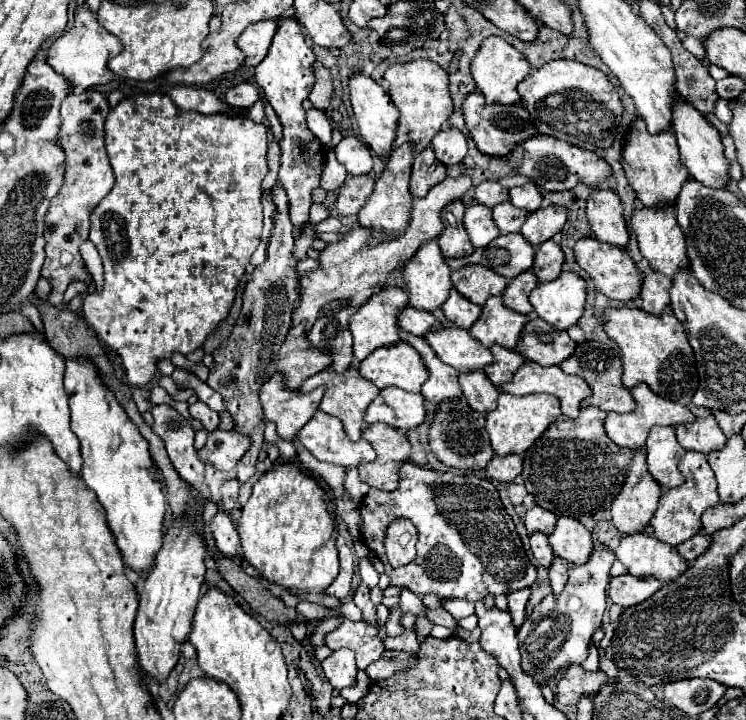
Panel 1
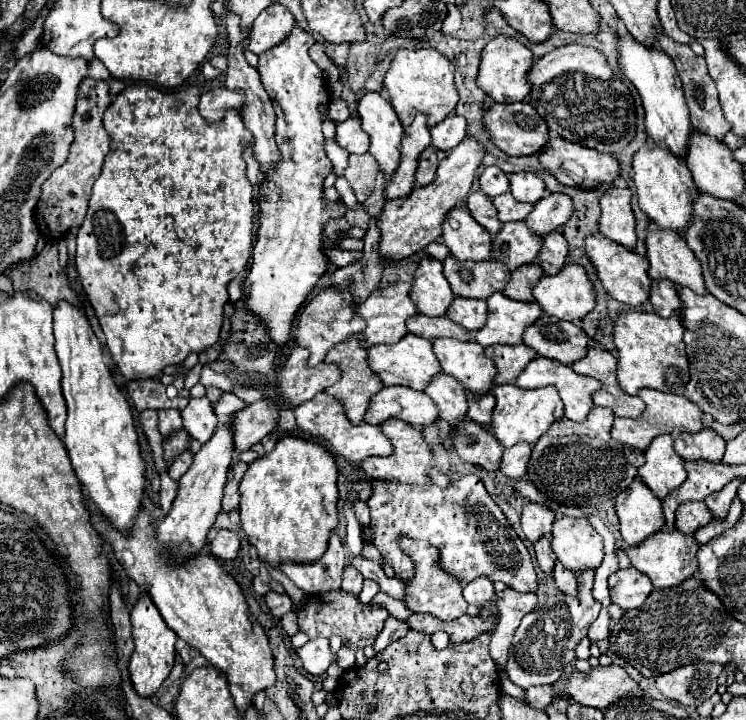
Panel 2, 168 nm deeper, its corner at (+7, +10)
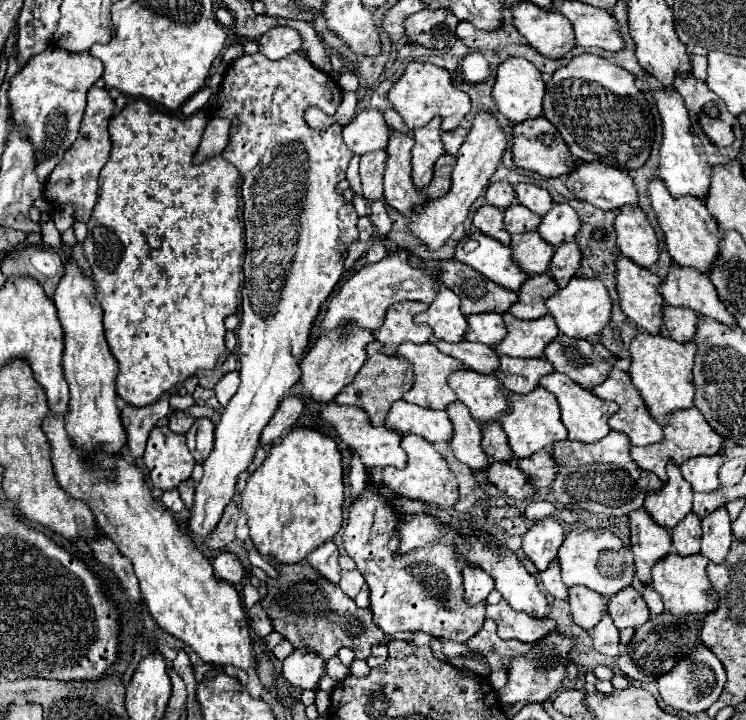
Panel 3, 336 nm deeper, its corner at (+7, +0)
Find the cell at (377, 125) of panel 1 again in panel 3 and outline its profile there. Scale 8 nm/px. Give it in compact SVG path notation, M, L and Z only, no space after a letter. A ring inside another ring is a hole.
M391 132L387 152L387 168L385 168L385 202L399 210L405 216L411 216L413 208L423 204L423 192L413 188L411 184L411 148L413 138L403 132Z

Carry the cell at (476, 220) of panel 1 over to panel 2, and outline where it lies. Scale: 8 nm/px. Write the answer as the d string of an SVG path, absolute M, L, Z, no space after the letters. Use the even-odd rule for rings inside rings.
M473 192L467 198L467 208L471 212L471 216L483 226L487 228L491 234L497 234L501 230L501 222L497 218L497 210L491 202L489 196L483 196L481 192Z

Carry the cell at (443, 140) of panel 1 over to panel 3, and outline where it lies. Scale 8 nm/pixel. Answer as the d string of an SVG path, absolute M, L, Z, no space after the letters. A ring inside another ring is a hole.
M455 128L455 130L451 130L451 132L443 132L443 134L441 134L441 142L443 142L445 152L451 154L451 156L455 156L457 150L459 150L459 146L461 146L461 142L463 142L465 136L467 136L467 132L469 132L469 130L465 130L465 128Z

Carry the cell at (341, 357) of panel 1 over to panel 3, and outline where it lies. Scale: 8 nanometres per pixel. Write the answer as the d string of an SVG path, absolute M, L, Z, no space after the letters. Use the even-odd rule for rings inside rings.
M377 202L377 204L371 204L371 214L369 214L373 226L377 228L377 232L381 236L387 236L387 232L391 230L391 220L387 216L387 210L383 206L383 202Z

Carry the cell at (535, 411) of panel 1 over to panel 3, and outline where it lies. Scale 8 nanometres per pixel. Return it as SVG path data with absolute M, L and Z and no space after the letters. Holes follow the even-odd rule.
M535 388L529 394L511 394L509 396L511 410L501 416L501 426L509 438L509 446L515 458L527 458L539 450L549 450L555 440L567 438L567 430L561 422L561 412L555 396L545 388Z

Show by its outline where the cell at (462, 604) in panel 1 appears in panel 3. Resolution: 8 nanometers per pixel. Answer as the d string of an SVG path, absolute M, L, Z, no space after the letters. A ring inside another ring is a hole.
M383 488L365 490L363 496L351 504L343 544L347 554L355 560L357 570L365 576L371 590L371 612L375 624L387 632L427 632L431 636L467 642L485 620L485 604L469 608L463 600L463 576L455 554L447 546L419 548L407 556L397 556L397 540L391 536L397 512L389 504L391 492Z

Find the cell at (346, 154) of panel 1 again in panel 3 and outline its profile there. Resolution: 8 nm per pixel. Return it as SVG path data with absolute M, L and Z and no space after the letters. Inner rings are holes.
M367 108L359 112L343 128L345 144L359 156L383 150L387 146L387 136L389 136L389 128L383 120L383 114L375 108Z

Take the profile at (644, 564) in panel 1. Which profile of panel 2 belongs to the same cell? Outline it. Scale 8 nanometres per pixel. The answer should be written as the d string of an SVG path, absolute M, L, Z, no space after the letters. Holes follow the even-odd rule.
M671 530L671 532L657 532L653 536L647 538L647 542L643 542L641 546L633 546L627 550L633 568L637 568L639 572L643 572L645 576L649 576L649 580L653 582L655 588L675 588L679 586L679 582L685 582L687 578L691 578L699 564L697 564L697 550L699 550L699 542L693 540L693 536L685 536L679 530Z

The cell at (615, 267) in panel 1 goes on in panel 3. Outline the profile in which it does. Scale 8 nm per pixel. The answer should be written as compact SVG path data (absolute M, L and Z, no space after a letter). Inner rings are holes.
M625 256L615 260L615 282L619 294L619 306L639 328L659 334L661 332L661 310L663 298L657 292L661 278L647 268L641 268Z

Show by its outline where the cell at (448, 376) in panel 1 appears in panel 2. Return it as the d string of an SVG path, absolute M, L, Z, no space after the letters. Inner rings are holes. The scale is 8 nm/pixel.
M447 374L435 376L433 382L427 386L425 394L431 396L431 400L439 408L439 418L449 422L451 428L457 428L465 420L469 408L467 392L459 382L455 382L455 378Z

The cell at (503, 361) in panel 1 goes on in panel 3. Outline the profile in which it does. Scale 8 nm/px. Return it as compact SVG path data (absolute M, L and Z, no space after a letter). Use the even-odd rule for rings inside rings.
M501 356L499 366L493 374L497 376L497 380L503 382L503 386L509 392L527 394L537 386L541 376L551 374L551 372L553 372L553 366L545 358Z

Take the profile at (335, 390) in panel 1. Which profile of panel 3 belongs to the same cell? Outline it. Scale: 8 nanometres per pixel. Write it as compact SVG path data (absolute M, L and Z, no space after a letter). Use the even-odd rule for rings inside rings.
M371 342L367 346L367 362L361 366L359 374L355 376L355 380L337 394L335 402L337 404L353 404L359 406L367 412L369 422L373 426L383 426L383 420L387 416L387 408L399 400L403 396L403 392L407 392L407 388L411 388L411 368L407 364L407 360L397 358L397 356L385 356L381 354L381 344L379 342Z

